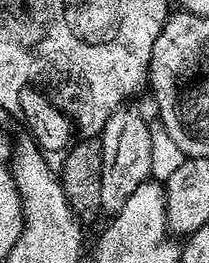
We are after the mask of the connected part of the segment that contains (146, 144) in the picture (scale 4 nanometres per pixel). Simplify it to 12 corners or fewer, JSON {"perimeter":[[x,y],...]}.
{"perimeter":[[132,105],[98,138],[100,206],[115,213],[150,179],[150,133]]}

